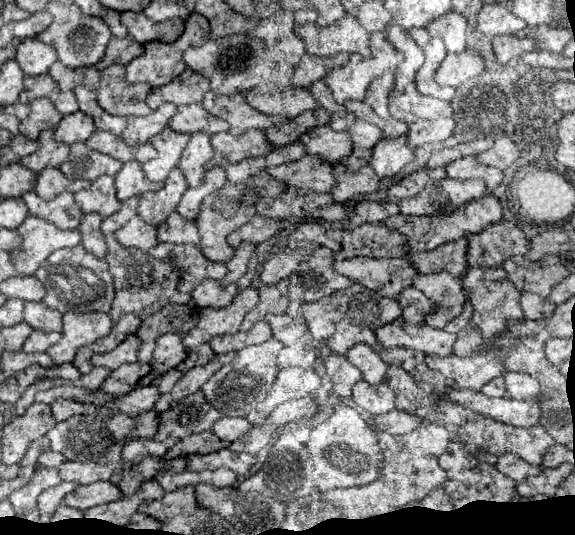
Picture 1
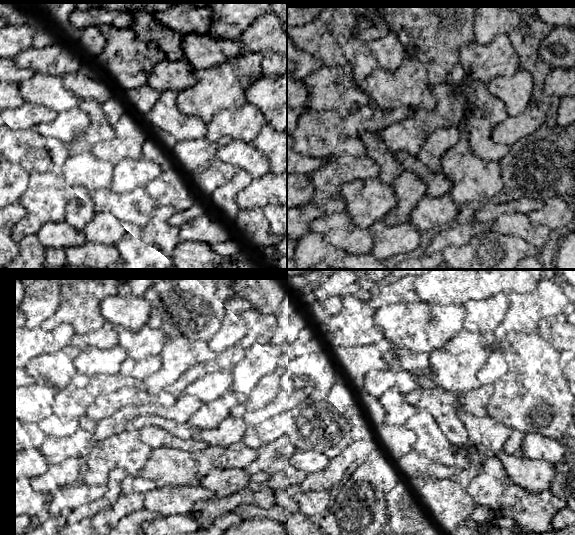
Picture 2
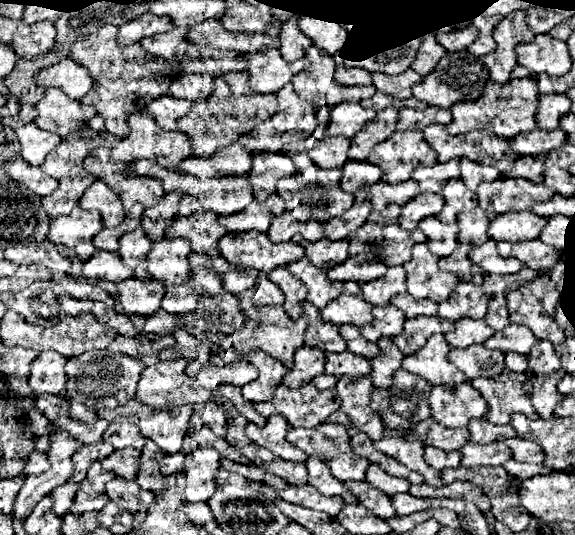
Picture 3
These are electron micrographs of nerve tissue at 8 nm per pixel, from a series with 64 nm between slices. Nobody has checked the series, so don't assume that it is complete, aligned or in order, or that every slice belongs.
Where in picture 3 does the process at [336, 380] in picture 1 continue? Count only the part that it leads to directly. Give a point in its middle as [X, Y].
[149, 477]

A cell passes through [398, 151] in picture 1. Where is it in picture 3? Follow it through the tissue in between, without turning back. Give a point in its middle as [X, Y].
[106, 266]

